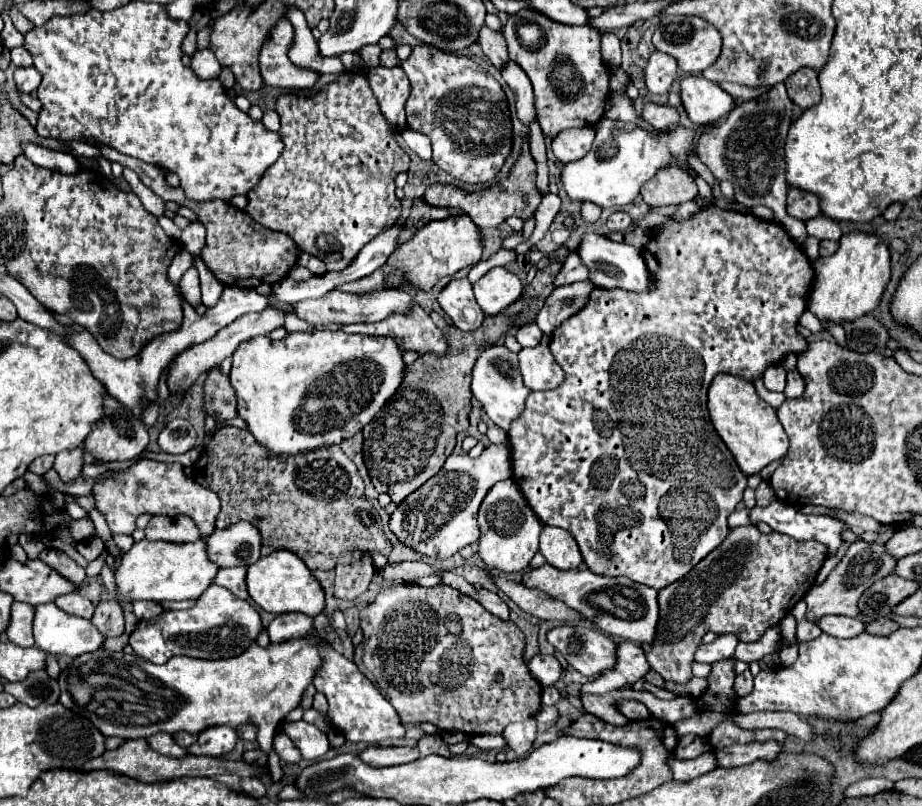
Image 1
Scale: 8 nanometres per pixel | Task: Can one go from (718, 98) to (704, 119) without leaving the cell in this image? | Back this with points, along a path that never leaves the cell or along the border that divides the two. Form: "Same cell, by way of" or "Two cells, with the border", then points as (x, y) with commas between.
Same cell, by way of (714, 109)

